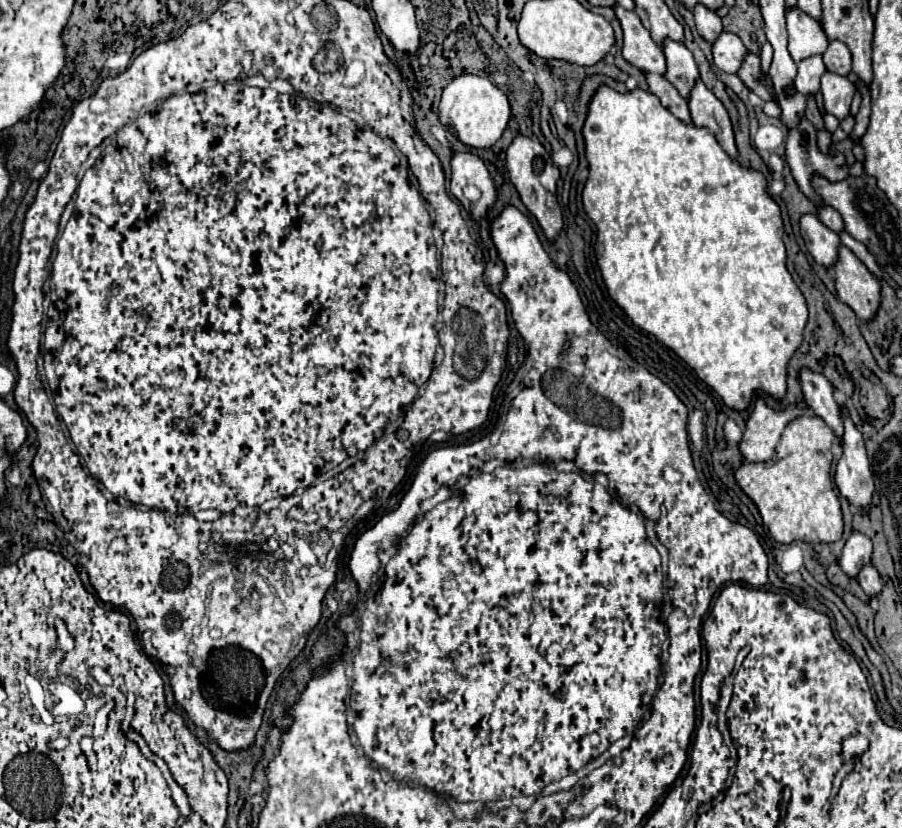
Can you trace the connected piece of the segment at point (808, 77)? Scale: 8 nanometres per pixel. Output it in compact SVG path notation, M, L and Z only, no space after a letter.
M812 55L810 59L802 59L798 63L798 77L794 81L796 89L804 95L814 95L820 89L820 77L824 75L826 65L822 61L822 55Z

